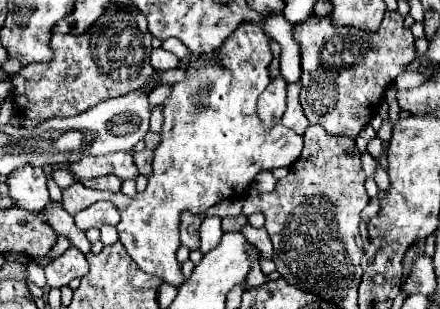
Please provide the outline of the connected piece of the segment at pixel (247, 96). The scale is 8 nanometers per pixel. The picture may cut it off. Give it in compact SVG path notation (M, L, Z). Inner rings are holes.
M244 22L232 36L228 36L222 48L214 54L220 58L218 62L204 62L204 54L196 62L192 62L186 70L186 80L174 84L170 98L164 102L164 128L160 132L162 140L154 150L154 172L152 176L148 176L148 186L144 192L136 194L134 198L128 198L122 192L114 194L92 190L80 182L74 182L72 186L62 190L62 206L70 214L76 214L78 210L94 204L96 200L110 200L120 212L122 220L116 230L120 242L126 246L132 260L144 272L154 274L174 286L180 286L184 282L180 264L176 260L176 250L180 246L180 212L190 210L194 214L200 214L224 198L238 198L244 194L244 190L248 190L258 172L272 170L278 166L290 166L298 160L302 152L302 136L298 136L290 128L284 128L280 120L270 130L266 130L264 124L260 124L260 118L256 116L258 96L270 82L268 66L272 60L272 52L266 34L254 22Z

